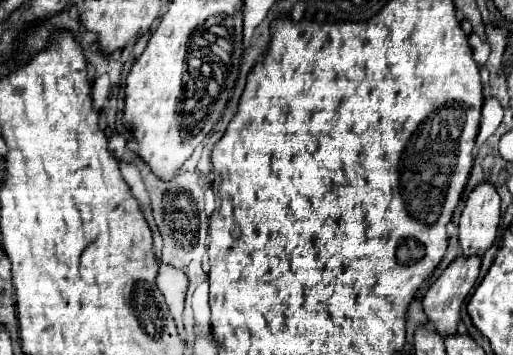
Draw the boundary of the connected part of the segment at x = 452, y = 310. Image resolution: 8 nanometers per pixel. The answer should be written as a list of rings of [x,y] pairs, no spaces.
[[[457,257],[445,271],[443,275],[429,287],[425,299],[423,299],[423,309],[425,315],[429,317],[429,321],[435,327],[435,333],[441,337],[449,337],[457,333],[457,325],[459,325],[459,313],[461,313],[461,305],[465,301],[465,297],[469,295],[471,287],[477,281],[479,275],[479,267],[481,267],[481,259],[479,257],[469,257],[469,261],[461,261],[461,257]]]

